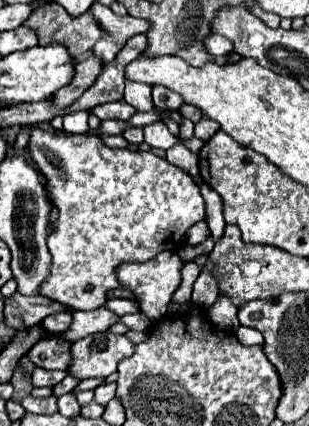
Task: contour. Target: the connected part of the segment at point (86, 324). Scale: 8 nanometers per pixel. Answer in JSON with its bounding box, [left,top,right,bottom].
[61,306,119,342]

